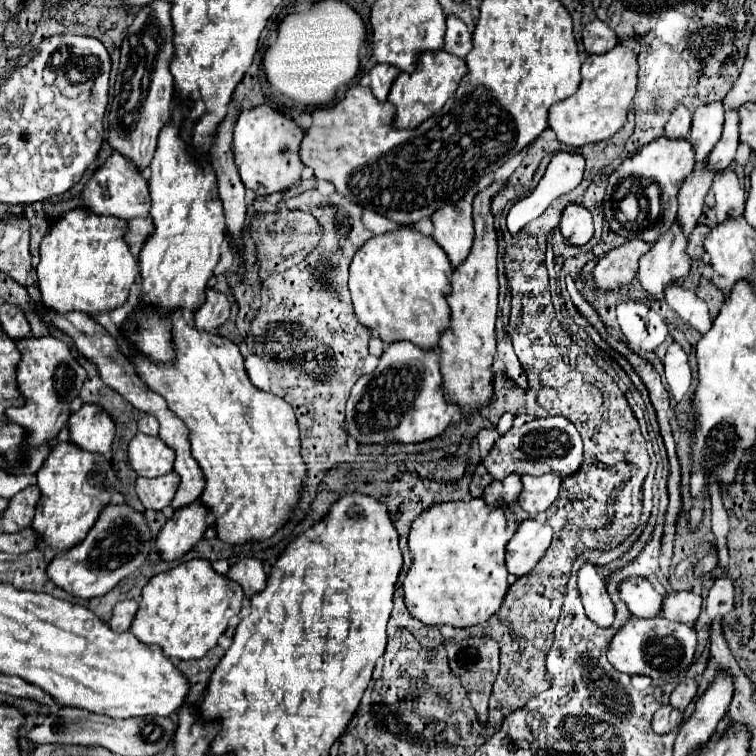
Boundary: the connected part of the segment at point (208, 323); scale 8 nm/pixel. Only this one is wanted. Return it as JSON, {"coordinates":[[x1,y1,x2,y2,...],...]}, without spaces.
{"coordinates":[[206,289,202,305,194,311,194,325,204,331,218,329,230,317,230,303,224,293,216,289]]}

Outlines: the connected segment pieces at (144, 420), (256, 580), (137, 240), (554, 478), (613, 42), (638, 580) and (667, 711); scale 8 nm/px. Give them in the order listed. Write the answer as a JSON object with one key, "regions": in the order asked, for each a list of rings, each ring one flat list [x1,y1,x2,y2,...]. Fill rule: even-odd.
{"regions":[[[142,415,138,421,138,431,146,433,146,435,158,435,158,421,150,415]],[[244,557,238,563,234,563,228,571,228,577,240,583,248,597,266,587,266,573,262,569,262,561,254,557]],[[134,219,128,221,128,233,126,233,126,241,130,245,130,251,134,257,140,255,142,245,146,243,146,239,154,233,154,223,152,219]],[[546,473,540,477,522,475,524,487,522,487,522,493,518,497,520,507,530,515,546,511,554,503,554,499,558,497,560,483,562,483,562,477,556,473]],[[596,19,584,27,582,41,584,41,584,47,588,53,608,53,610,49,614,49,618,45,616,33,600,19]],[[628,577,618,585,620,599,634,617,654,617,660,613,662,595,644,577]],[[662,705,652,717,652,729,658,735,666,735,666,733,678,729,680,723,682,723,682,711,674,709,670,705]]]}

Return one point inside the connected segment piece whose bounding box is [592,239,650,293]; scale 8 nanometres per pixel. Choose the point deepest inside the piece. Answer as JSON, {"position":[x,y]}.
{"position":[616,269]}

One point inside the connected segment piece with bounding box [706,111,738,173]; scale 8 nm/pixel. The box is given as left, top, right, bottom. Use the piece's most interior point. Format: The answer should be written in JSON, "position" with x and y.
{"position":[722,155]}

